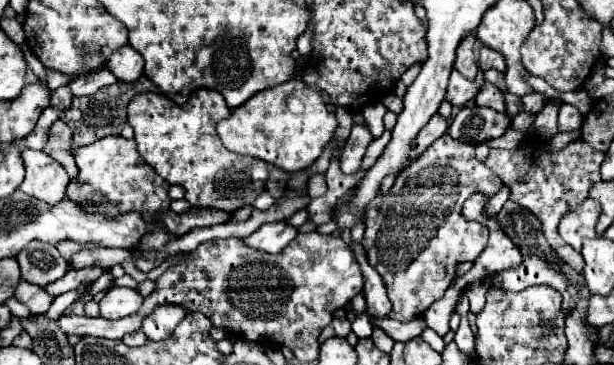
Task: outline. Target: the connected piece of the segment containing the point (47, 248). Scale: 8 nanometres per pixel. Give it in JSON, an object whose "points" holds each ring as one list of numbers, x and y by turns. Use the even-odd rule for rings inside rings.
{"points":[[30,241,30,245,26,245,22,253,18,253,16,261,22,269,22,279,32,279,30,283,40,287,54,283,56,279,64,277,70,269,64,257,58,253,58,249,42,241]]}

